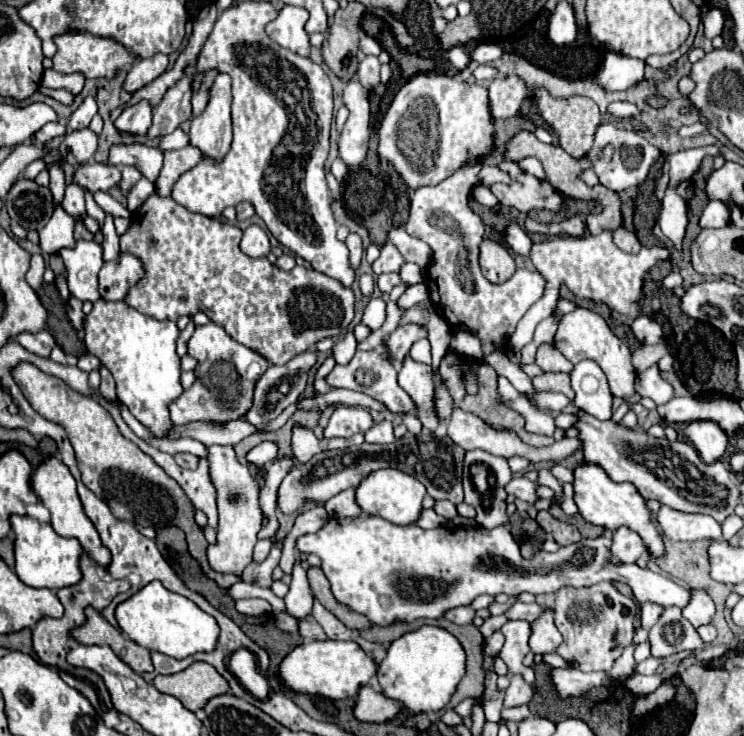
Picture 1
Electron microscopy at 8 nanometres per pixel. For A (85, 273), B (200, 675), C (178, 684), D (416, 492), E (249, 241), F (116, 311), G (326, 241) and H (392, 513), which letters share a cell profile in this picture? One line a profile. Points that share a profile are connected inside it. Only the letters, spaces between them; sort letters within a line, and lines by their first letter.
A
B C
D H
E
F
G

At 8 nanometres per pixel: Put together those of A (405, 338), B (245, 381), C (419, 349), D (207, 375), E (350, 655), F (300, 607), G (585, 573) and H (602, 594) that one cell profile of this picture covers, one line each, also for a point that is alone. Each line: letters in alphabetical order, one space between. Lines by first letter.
A
B D
C
E
F
G
H

